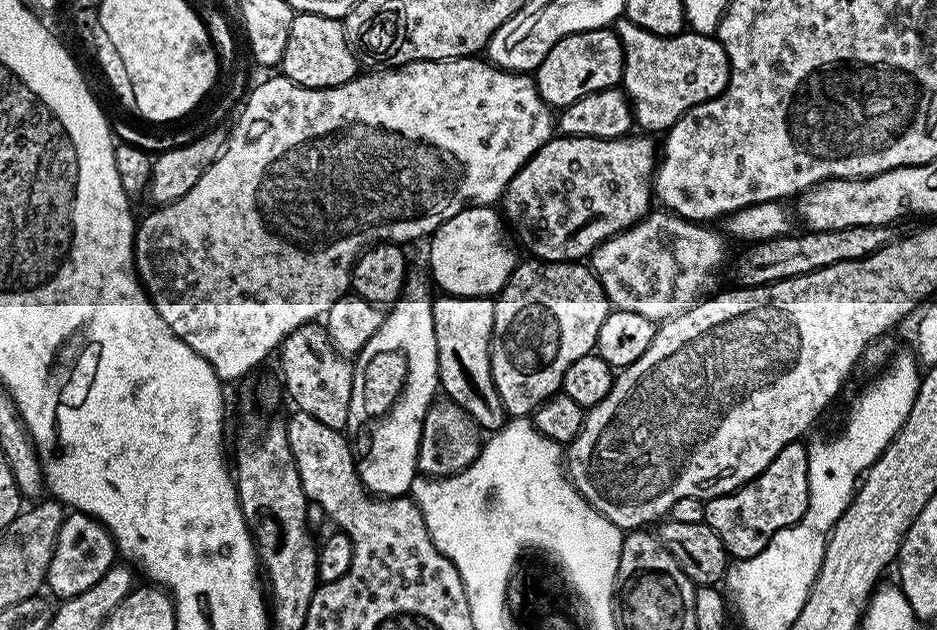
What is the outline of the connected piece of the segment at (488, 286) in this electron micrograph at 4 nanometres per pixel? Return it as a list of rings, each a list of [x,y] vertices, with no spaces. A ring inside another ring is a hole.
[[[473,205],[437,228],[431,238],[431,279],[441,287],[443,293],[460,297],[489,298],[499,295],[508,277],[517,265],[506,244],[506,233],[501,215],[489,205]]]

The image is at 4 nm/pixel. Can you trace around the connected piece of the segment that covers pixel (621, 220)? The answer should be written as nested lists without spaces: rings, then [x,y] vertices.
[[[629,134],[613,140],[585,136],[557,135],[547,140],[510,178],[502,197],[503,219],[516,231],[524,248],[538,260],[580,262],[591,257],[602,242],[639,224],[654,204],[654,173],[658,163],[658,144],[651,135]]]

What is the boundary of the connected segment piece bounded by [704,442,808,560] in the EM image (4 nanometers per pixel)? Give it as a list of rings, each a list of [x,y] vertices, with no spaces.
[[[803,443],[787,444],[749,484],[724,496],[714,496],[704,505],[704,523],[722,538],[729,557],[754,558],[778,534],[778,530],[797,524],[808,505],[808,448]]]

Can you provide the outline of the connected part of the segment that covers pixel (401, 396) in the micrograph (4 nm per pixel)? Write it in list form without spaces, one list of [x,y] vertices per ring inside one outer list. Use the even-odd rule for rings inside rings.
[[[415,274],[409,275],[404,281],[404,290],[400,294],[399,300],[387,309],[382,326],[378,326],[378,330],[374,334],[374,338],[370,338],[370,342],[366,342],[366,346],[362,346],[362,350],[357,352],[354,357],[354,367],[352,370],[352,389],[350,390],[350,418],[348,419],[348,427],[346,435],[349,444],[352,445],[352,456],[356,459],[356,473],[369,493],[375,494],[380,498],[390,496],[403,496],[412,487],[412,479],[418,474],[416,471],[416,459],[418,458],[418,446],[422,438],[422,422],[426,418],[428,408],[437,399],[438,389],[440,388],[440,375],[438,374],[438,342],[434,338],[434,314],[432,313],[433,293],[428,293],[429,281],[423,280]]]

